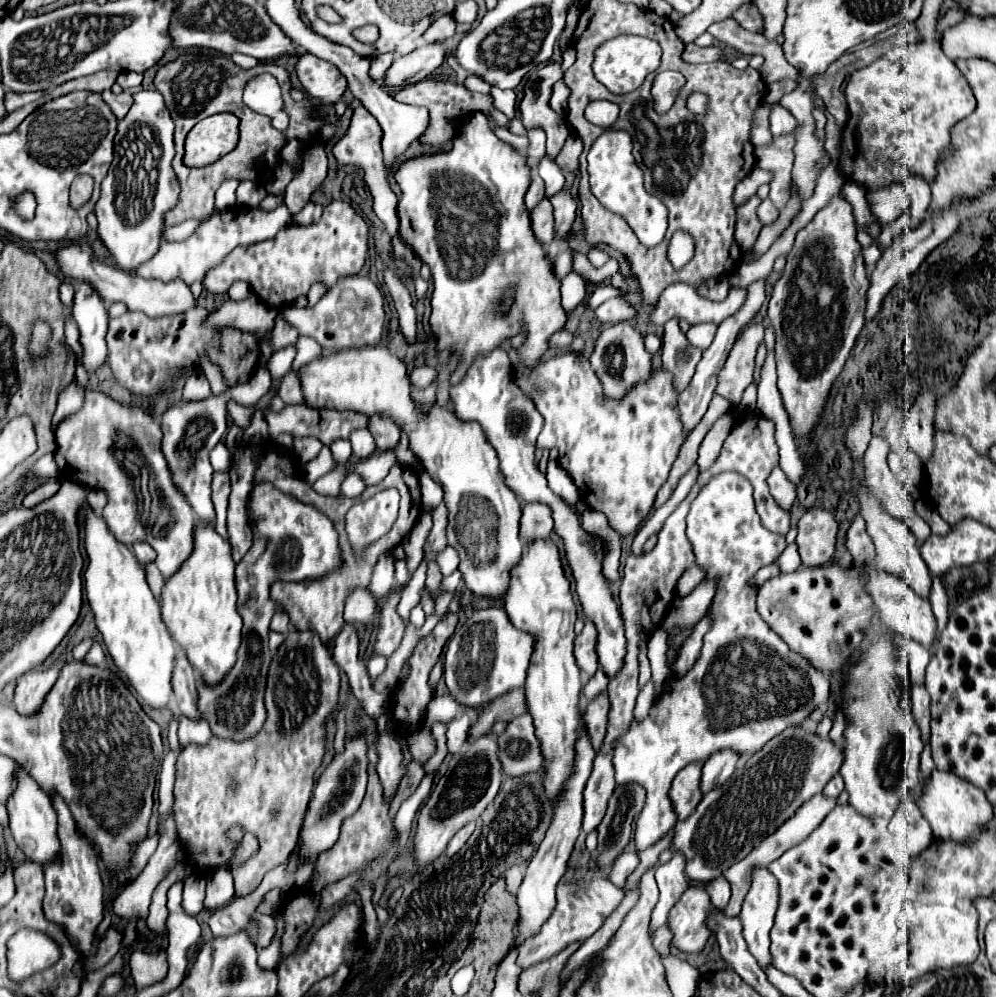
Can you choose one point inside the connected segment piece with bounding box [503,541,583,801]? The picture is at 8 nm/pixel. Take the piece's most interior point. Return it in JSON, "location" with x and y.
{"location":[538,599]}

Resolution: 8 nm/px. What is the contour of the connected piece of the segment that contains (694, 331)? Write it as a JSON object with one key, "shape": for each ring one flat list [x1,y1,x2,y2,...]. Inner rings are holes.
{"shape":[[703,323,703,325,693,325,689,331,687,331,687,339,699,347,699,349,707,349,713,341,713,335,717,331,717,325,713,323]]}

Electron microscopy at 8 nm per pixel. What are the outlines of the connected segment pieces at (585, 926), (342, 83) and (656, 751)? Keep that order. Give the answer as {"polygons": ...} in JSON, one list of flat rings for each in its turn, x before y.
{"polygons":[[[567,867,565,877,557,885,557,907,553,909,551,917,539,927,539,931,531,937,527,937,519,947,519,957,517,963,527,969,529,965,549,959,561,949,565,949,573,941,583,941,591,937,603,921,617,909,625,893,613,885,607,877,605,871,599,869,589,869,589,867]],[[303,53,298,57,295,70,303,91,319,101,335,103,347,89,347,81,337,71,337,67,319,57,313,57,311,53]],[[719,473,705,485,687,515,687,539,691,541,695,563,705,571,705,581,715,581,717,585,709,611,711,629,703,637,703,647,695,665,685,675,673,675,655,699,649,715,643,721,633,719,629,729,613,743,616,784,637,781,647,789,647,803,635,827,635,845,639,851,651,847,675,827,677,815,673,813,673,803,669,803,669,785,685,765,709,759,713,751,725,747,731,747,747,759,783,729,801,725,821,701,825,703,829,699,829,677,813,669,801,655,793,653,789,645,755,613,757,587,751,581,761,567,779,559,787,543,783,535,777,535,761,525,753,503,753,487,743,475]]]}

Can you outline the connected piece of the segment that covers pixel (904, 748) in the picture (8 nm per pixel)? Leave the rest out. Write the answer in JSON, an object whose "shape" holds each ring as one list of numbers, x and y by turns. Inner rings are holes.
{"shape":[[881,631,863,659,849,671,849,679,845,683,845,703,843,709,849,719,849,727,845,729,845,761,841,765,841,777,845,781,845,791,849,793,849,805,857,809,859,815,871,819,871,817,883,817,891,819,897,811,897,805,901,803,901,797,907,795,909,787,915,787,919,783,919,755,923,751,921,733,915,725,915,719,911,715,911,699,903,691,909,689,909,669,907,663,903,663,897,655,897,645,891,641,885,631]]}

